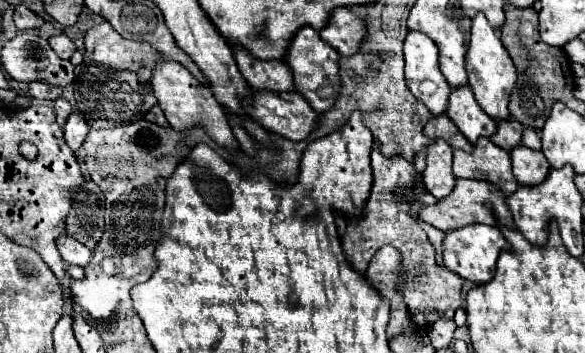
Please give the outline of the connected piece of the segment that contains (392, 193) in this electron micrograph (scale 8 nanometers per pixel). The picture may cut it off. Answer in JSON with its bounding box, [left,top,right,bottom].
[341,147,463,329]

